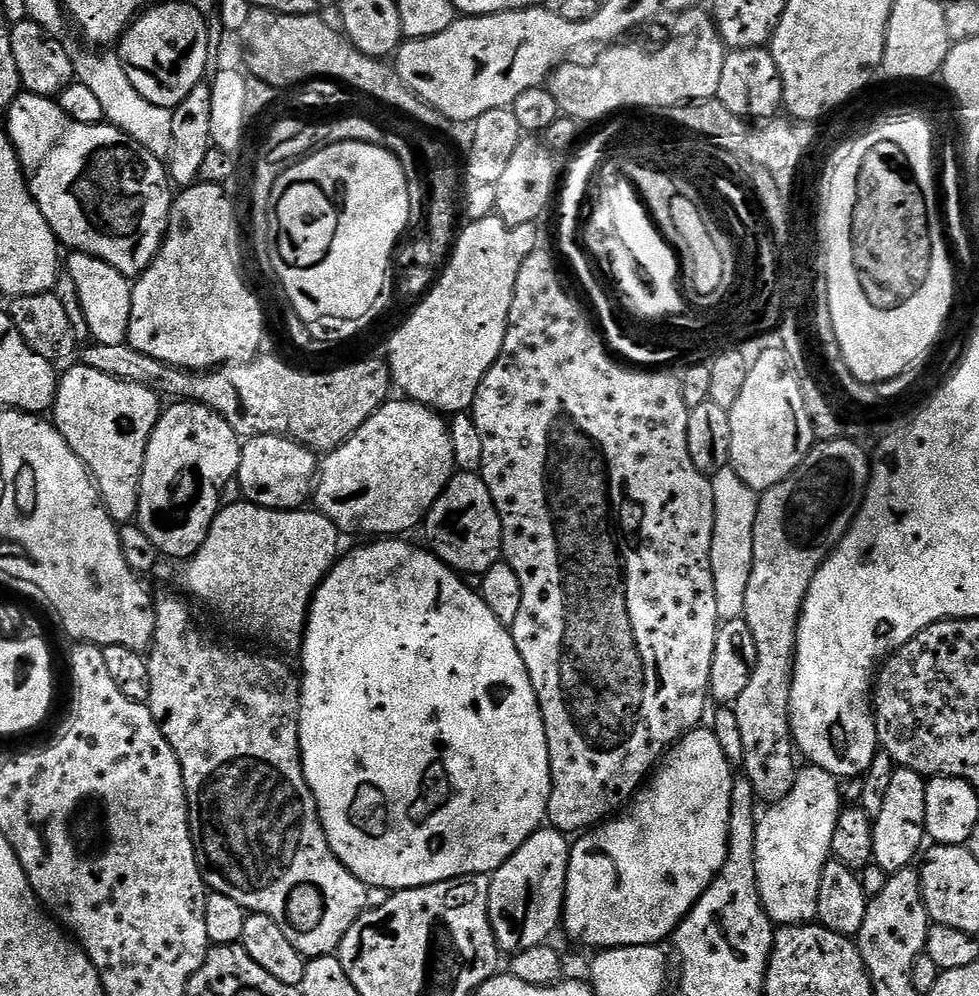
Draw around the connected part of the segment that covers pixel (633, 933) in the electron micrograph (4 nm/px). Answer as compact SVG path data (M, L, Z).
M701 726L687 732L668 749L662 764L663 767L636 793L629 816L617 815L593 827L577 839L581 839L577 844L575 841L571 845L562 928L568 931L570 939L581 940L592 950L647 944L656 946L667 936L669 939L676 927L688 917L688 911L712 885L728 857L734 768L726 758L715 731Z

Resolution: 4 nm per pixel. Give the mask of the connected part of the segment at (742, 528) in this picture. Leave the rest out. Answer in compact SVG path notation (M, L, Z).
M731 466L711 477L714 490L714 538L710 550L710 566L714 570L714 594L718 598L721 621L743 617L746 606L746 586L754 562L754 522L760 509L758 494Z

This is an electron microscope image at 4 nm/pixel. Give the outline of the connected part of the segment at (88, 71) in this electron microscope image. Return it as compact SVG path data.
M88 50L92 52L76 52L74 56L74 76L77 81L90 86L90 91L102 102L105 121L120 128L126 135L133 136L146 150L155 156L167 158L172 153L174 126L172 125L172 109L154 106L134 86L128 77L128 69L124 61L112 50Z

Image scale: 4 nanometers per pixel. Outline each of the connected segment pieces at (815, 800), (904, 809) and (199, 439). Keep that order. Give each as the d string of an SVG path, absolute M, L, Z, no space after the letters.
M801 767L794 790L769 808L756 826L756 877L762 906L776 926L815 921L822 870L832 856L834 826L842 811L840 780L818 767Z
M897 767L890 778L886 798L882 801L882 814L874 817L874 850L872 859L886 873L909 867L912 859L921 855L926 844L926 780L919 772Z
M176 402L161 413L147 444L136 523L163 557L195 555L221 508L220 495L241 464L241 437L208 407Z

